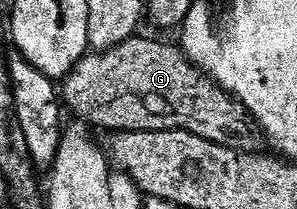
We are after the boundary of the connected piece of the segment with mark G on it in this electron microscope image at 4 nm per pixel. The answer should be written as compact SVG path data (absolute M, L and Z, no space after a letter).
M136 36L108 50L88 53L62 79L61 98L65 106L67 101L76 119L92 127L100 126L106 132L184 130L225 148L250 151L254 147L251 146L255 142L251 135L252 123L238 98L222 90L209 75L194 66L178 45L170 46L167 42L154 42L151 38Z

